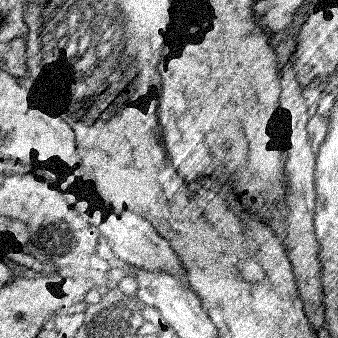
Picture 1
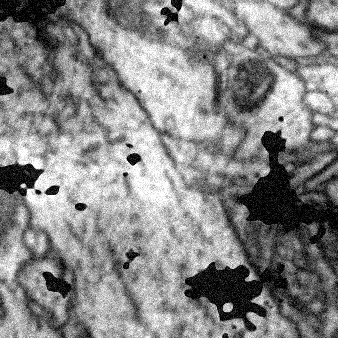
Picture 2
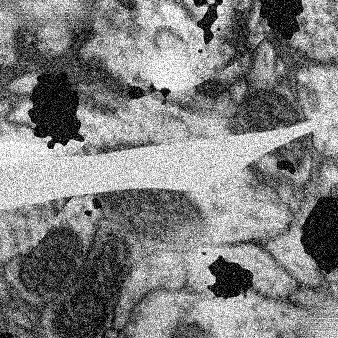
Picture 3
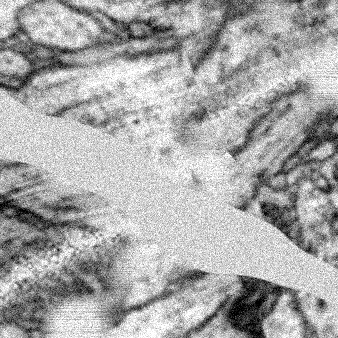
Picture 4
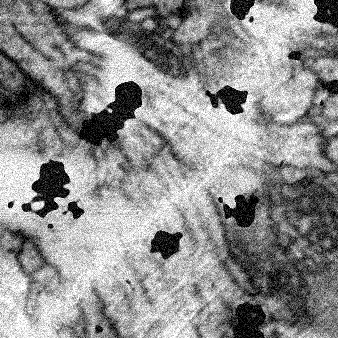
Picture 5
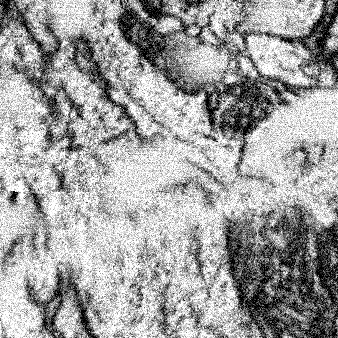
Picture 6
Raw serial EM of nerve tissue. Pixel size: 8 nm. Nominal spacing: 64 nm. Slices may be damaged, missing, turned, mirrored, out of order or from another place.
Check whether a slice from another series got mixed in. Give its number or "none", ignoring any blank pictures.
3

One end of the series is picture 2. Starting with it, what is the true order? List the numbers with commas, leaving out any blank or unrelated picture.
2, 6, 5, 4, 1

